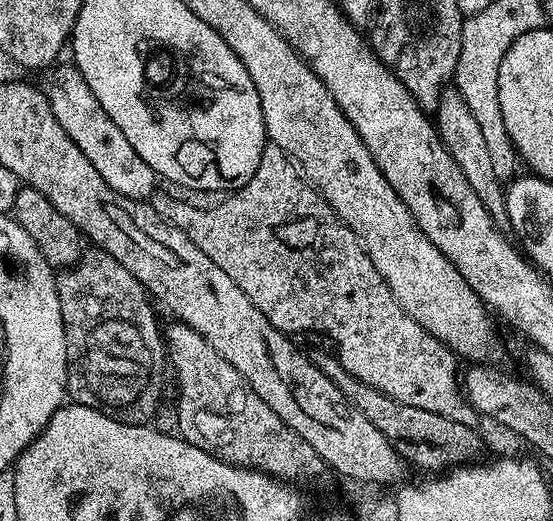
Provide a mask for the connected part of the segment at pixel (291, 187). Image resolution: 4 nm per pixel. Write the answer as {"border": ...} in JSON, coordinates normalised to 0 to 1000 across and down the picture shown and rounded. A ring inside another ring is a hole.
{"border":[[[488,271],[479,273],[477,292],[459,340],[452,340],[452,347],[445,355],[438,355],[410,378],[400,380],[405,384],[392,397],[376,397],[367,405],[365,399],[345,397],[344,392],[331,390],[329,384],[316,382],[311,374],[289,372],[282,370],[273,376],[275,399],[302,428],[313,428],[322,440],[329,440],[329,447],[336,447],[336,455],[344,455],[344,463],[351,463],[351,470],[358,470],[358,478],[365,478],[365,486],[373,486],[373,493],[380,493],[380,501],[387,501],[387,509],[394,509],[394,516],[401,516],[401,524],[409,524],[409,532],[416,532],[416,539],[423,539],[423,547],[430,547],[430,555],[438,555],[438,562],[445,562],[445,570],[452,570],[456,583],[477,603],[481,616],[488,616],[488,624],[495,624],[503,633],[515,639],[530,639],[528,635],[580,635],[582,641],[595,643],[608,656],[604,674],[615,691],[615,699],[647,731],[655,731],[687,752],[689,758],[705,762],[727,777],[749,777],[756,785],[770,785],[778,793],[792,793],[814,808],[834,812],[844,820],[863,818],[864,791],[841,766],[835,735],[828,726],[828,712],[825,720],[826,683],[812,674],[803,660],[794,658],[778,637],[767,635],[763,624],[756,624],[741,607],[731,603],[731,595],[720,585],[720,578],[712,578],[698,539],[687,530],[684,516],[676,516],[669,493],[658,484],[658,472],[651,468],[651,461],[646,459],[642,447],[609,417],[599,393],[559,357],[548,334],[537,326],[514,290],[503,286],[503,278],[495,278]]]}

